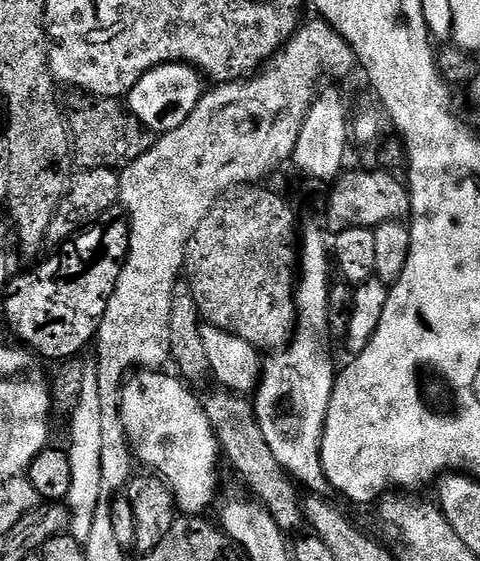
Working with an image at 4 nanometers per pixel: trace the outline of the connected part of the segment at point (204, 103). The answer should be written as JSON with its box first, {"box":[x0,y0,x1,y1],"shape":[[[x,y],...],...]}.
{"box":[93,16,341,497],"shape":[[[320,16],[309,22],[304,21],[262,67],[263,74],[258,73],[242,80],[222,81],[214,85],[215,88],[206,89],[185,122],[162,133],[151,149],[120,171],[119,204],[127,210],[125,219],[129,224],[128,252],[93,341],[99,364],[103,425],[102,497],[116,495],[120,490],[126,489],[132,479],[135,459],[123,426],[122,385],[132,370],[160,371],[167,366],[166,363],[170,363],[172,343],[169,326],[172,302],[177,291],[175,282],[178,272],[180,275],[186,265],[187,245],[190,244],[192,234],[205,219],[208,210],[225,193],[236,187],[251,186],[264,181],[261,179],[273,173],[283,161],[288,161],[294,155],[301,126],[316,98],[321,74],[330,61],[338,62],[341,59],[340,35],[333,36],[329,32],[332,25],[328,23],[323,26],[323,21],[324,18]]]}

